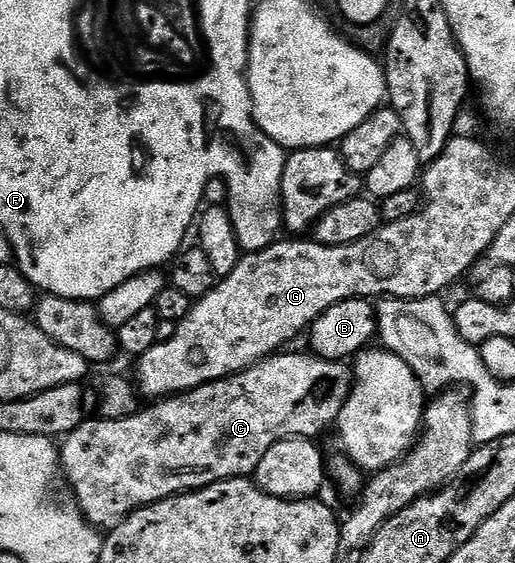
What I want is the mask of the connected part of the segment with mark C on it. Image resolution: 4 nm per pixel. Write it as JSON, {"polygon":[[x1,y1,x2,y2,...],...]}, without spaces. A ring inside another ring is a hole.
{"polygon":[[287,350,282,354,268,356,266,360,254,364,251,368,246,368,245,371,239,372,236,376,226,376,223,380,214,380,212,384,203,384,191,392,181,392,178,396,160,399,158,402,152,403,155,404,152,408,144,407,129,418,121,418,120,420,84,419,83,424,77,426,77,430,73,430,68,436,62,437,61,472,65,480,67,476,68,482,71,483,72,490,70,489,70,491,73,493,73,499,87,520,100,530,116,528,129,514,133,514,138,508,144,508,146,504,155,504,157,501,170,496,178,496,180,492,194,492,196,488,204,488,222,480,231,480,235,476,250,477,257,470,261,458,265,458,265,454,269,454,269,450,277,442,300,438,319,438,319,435,330,424,332,427,338,421,341,410,351,393,353,372,342,360,326,360,320,356,308,354,306,351,304,351,305,353,291,351]]}

